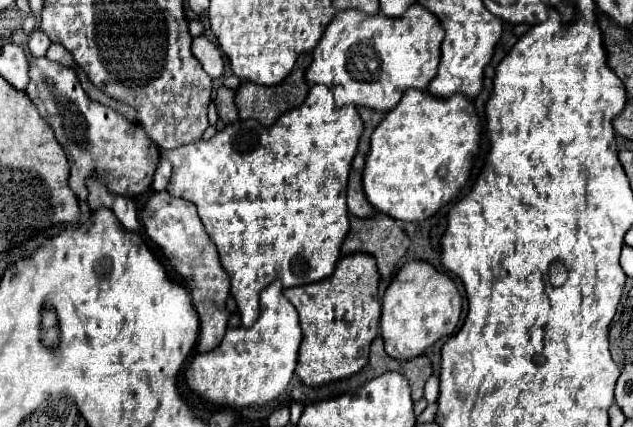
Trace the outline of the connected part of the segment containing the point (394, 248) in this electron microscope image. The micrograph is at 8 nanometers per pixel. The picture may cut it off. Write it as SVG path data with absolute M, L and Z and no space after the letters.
M380 213L370 219L358 219L350 215L350 227L352 229L348 231L342 249L344 255L350 255L354 251L370 253L378 261L382 279L388 279L410 245L406 231L402 227L398 231L396 219Z

